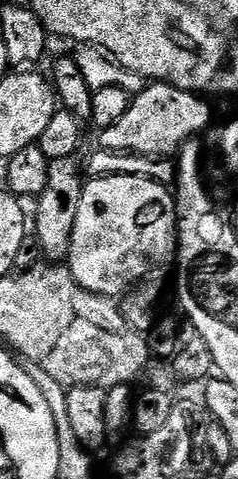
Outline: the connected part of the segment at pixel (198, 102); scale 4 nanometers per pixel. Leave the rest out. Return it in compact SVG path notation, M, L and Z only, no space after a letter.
M151 82L147 89L132 97L129 112L117 124L98 131L98 145L122 154L170 159L212 125L211 106L207 102L210 101L196 91L182 90L168 82Z

